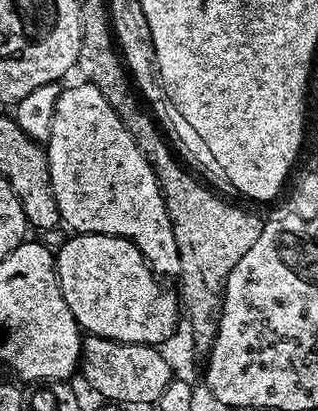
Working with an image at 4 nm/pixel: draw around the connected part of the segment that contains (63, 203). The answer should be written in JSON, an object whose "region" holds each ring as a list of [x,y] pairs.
{"region":[[[81,83],[71,88],[63,87],[52,118],[52,134],[44,145],[52,178],[52,194],[56,194],[56,206],[62,215],[61,223],[74,228],[70,230],[78,234],[95,232],[131,240],[159,277],[177,277],[180,273],[180,254],[176,250],[176,234],[172,234],[172,222],[166,209],[166,197],[158,185],[158,175],[146,161],[145,154],[138,149],[138,144],[108,98],[100,94],[95,84]]]}

